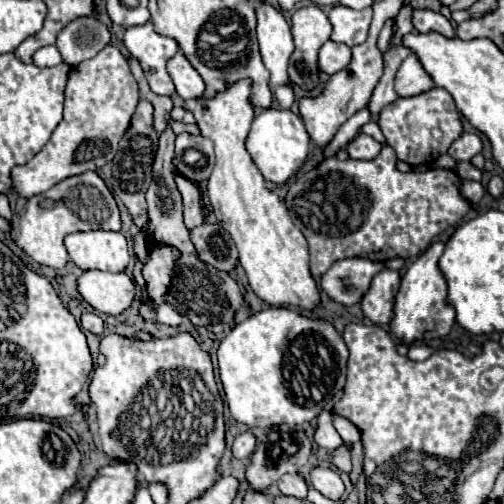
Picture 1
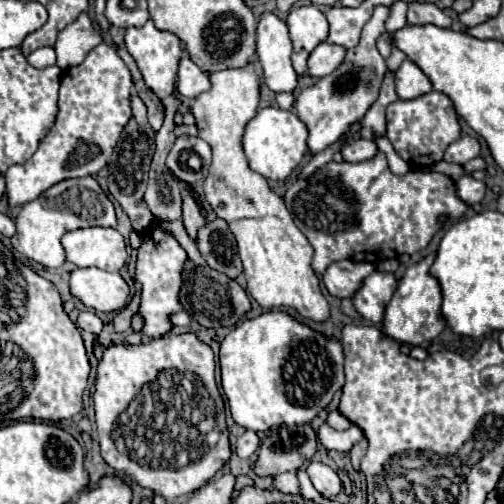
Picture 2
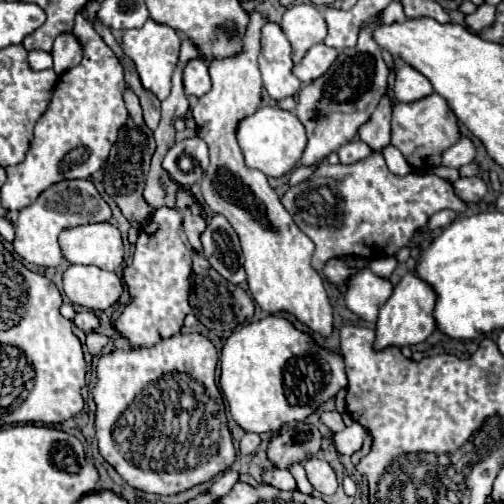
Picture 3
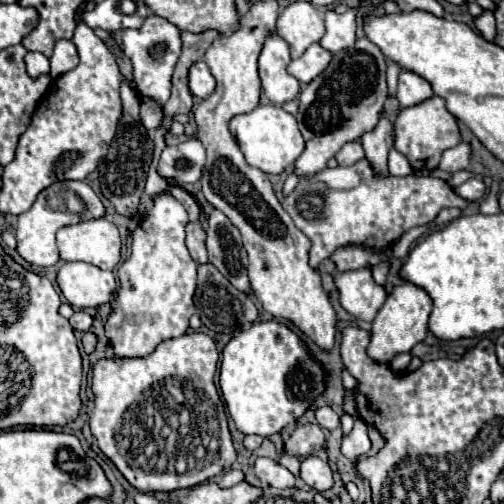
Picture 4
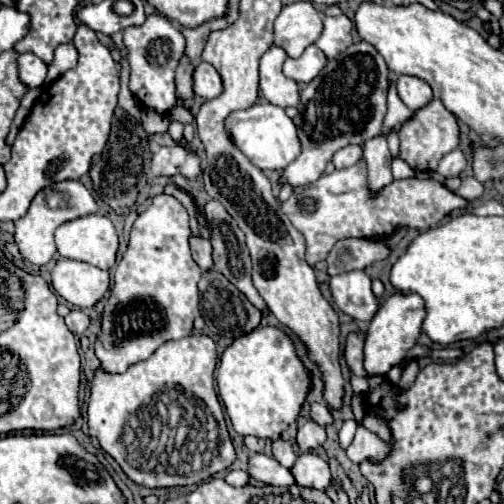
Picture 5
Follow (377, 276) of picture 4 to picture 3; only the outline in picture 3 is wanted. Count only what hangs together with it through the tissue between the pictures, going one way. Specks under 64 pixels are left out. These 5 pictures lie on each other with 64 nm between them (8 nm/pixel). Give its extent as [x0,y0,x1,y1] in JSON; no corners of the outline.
[369,257,397,278]

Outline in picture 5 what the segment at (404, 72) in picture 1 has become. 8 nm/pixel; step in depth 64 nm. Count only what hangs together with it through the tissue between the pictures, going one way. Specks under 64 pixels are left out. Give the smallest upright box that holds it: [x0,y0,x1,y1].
[396,76,432,110]

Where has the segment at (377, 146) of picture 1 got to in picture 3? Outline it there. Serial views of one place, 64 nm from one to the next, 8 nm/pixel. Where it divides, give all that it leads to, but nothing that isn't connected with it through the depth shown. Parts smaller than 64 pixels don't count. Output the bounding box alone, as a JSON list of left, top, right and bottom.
[338,140,372,164]

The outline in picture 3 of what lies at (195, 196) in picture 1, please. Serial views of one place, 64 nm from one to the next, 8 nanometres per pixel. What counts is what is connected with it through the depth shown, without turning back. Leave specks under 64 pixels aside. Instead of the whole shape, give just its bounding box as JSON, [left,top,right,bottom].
[182,206,206,252]

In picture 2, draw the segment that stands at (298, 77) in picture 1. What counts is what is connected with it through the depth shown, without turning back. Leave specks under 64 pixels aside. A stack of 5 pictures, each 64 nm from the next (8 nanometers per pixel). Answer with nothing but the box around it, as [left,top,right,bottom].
[286,4,328,78]

